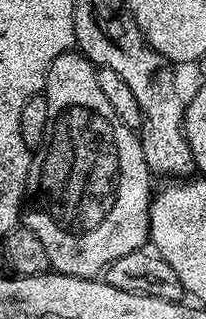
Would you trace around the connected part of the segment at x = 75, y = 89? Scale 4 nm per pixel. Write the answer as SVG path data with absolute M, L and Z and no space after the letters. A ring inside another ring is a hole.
M67 51L52 63L52 67L46 73L46 88L44 96L48 103L48 127L46 137L42 141L42 146L33 154L30 163L30 174L26 180L26 198L24 201L24 223L36 235L40 235L40 241L44 243L44 251L48 251L48 259L51 266L60 273L77 273L79 275L97 274L97 269L109 266L120 255L128 251L137 249L139 245L147 244L150 235L150 203L152 200L152 188L150 189L150 179L152 179L151 169L144 159L144 151L139 134L129 125L125 125L112 111L112 103L104 96L104 91L100 91L98 82L98 69L93 61L81 51ZM78 225L94 225L91 229L86 229L83 233L78 233Z

